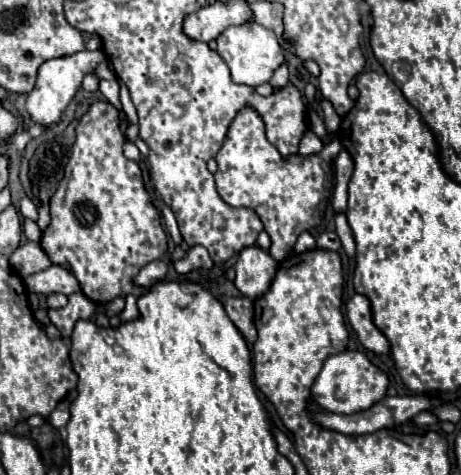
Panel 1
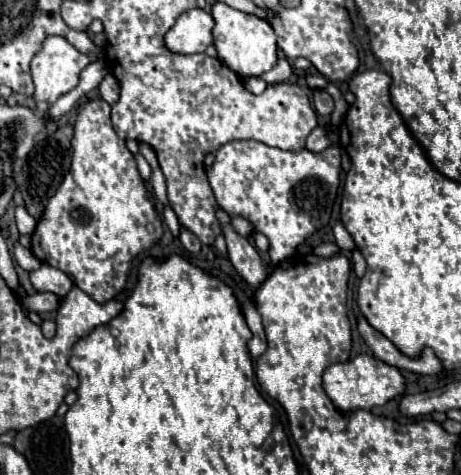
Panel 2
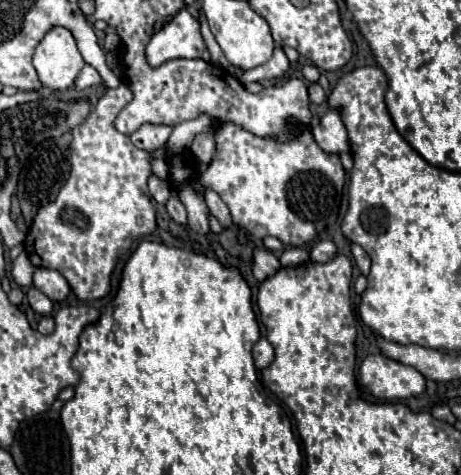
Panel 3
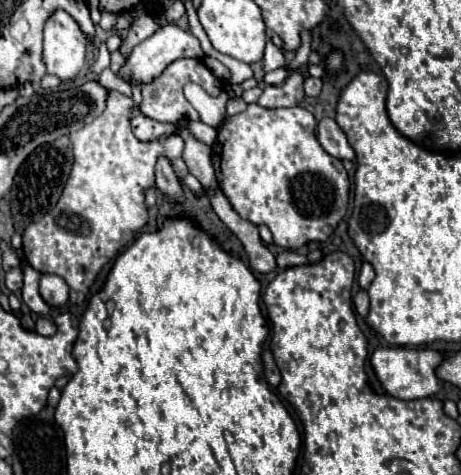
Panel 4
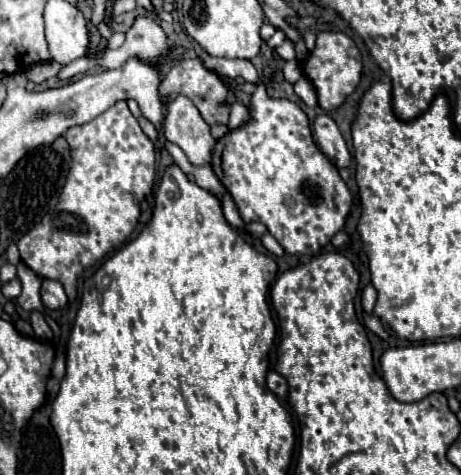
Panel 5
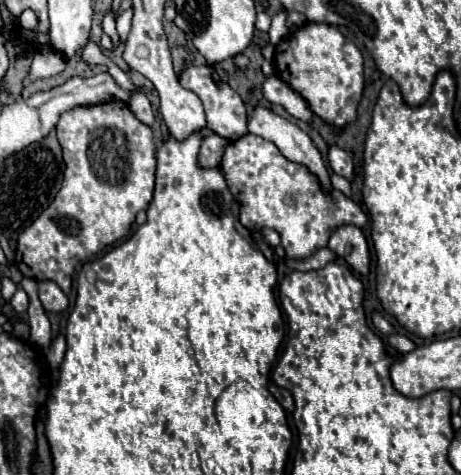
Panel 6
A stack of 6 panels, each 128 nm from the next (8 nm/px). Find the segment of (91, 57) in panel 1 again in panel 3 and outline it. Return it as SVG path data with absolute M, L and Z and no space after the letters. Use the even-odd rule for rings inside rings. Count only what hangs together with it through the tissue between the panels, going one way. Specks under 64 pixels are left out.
M52 28L34 52L38 80L48 90L70 88L84 64L86 62L76 48L76 40L66 28Z

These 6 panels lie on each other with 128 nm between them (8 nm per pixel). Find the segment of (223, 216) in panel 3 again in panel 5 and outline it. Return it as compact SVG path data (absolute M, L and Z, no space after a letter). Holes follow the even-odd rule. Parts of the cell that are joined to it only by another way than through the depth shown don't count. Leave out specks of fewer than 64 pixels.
M178 96L168 106L168 116L164 118L164 136L184 150L190 164L210 164L216 140L210 134L210 126L202 120L200 112L196 112L196 106L186 96Z

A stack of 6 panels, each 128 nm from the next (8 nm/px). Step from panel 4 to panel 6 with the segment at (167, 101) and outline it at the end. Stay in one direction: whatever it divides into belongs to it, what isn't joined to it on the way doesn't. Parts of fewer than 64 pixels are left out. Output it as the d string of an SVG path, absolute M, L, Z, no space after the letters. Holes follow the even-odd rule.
M204 64L204 66L188 66L182 70L182 74L178 76L178 82L182 88L188 88L192 90L204 104L204 112L206 112L206 118L208 118L208 128L216 134L220 134L222 138L228 138L228 140L236 140L240 136L246 134L246 106L244 106L244 100L240 98L238 92L234 92L230 88L230 84L226 82L214 82L214 68Z

